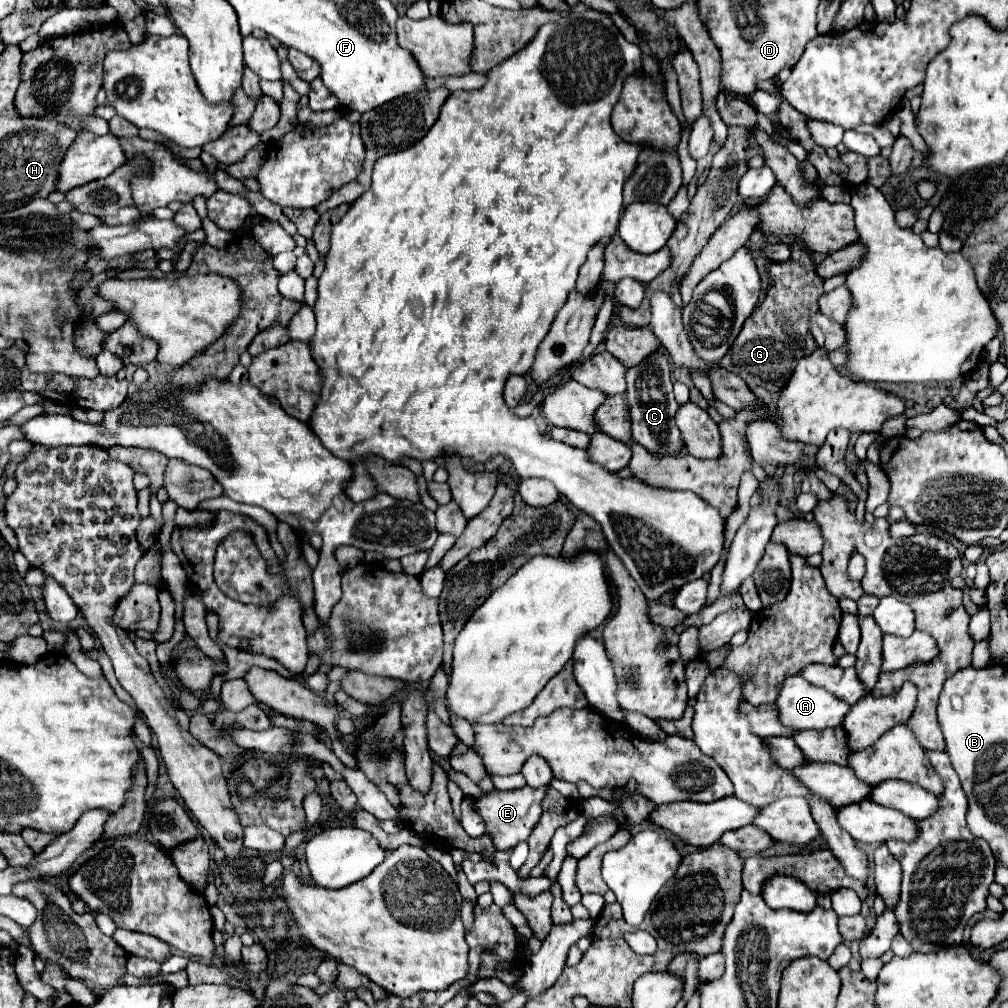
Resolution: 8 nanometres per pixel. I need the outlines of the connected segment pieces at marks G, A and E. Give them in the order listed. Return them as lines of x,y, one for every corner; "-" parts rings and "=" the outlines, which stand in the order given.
799,240
793,242
791,252
787,262
771,264
769,274
773,284
767,288
767,298
745,320
739,336
721,360
721,366
743,376
761,400
779,400
779,392
789,382
797,362
817,348
809,330
809,318
819,312
817,300
823,294
823,278
815,270
811,252
=
789,676
779,692
777,698
777,706
779,706
779,714
783,716
783,720
787,720
787,724
799,728
799,730
809,730
809,728
837,728
843,724
845,714
851,710
851,706
843,700
839,700
835,694
813,686
811,682
803,680
801,676
=
525,786
521,790
511,790
511,792
491,790
473,800
473,808
483,818
485,830
493,838
493,844
497,850
509,850
517,842
523,842
529,838
533,826
537,824
537,820
541,816
541,800
547,790
549,790
549,786
543,786
543,788

